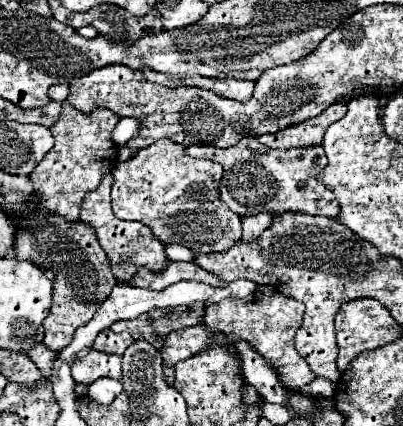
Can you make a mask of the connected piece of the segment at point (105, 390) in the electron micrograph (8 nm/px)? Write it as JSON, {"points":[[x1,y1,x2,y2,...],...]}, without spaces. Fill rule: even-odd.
{"points":[[102,377,88,387,88,395,100,405,110,405,120,391,122,391,122,383,108,379,108,377]]}

